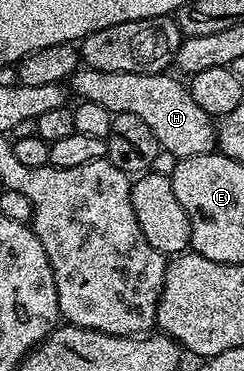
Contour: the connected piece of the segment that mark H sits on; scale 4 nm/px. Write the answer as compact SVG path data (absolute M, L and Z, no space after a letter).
M78 68L72 73L70 90L77 99L102 104L112 115L129 113L141 117L156 137L159 149L171 154L173 159L213 153L218 146L218 130L212 115L202 112L187 85L179 82L179 77L171 78L170 75L168 72L98 72Z

